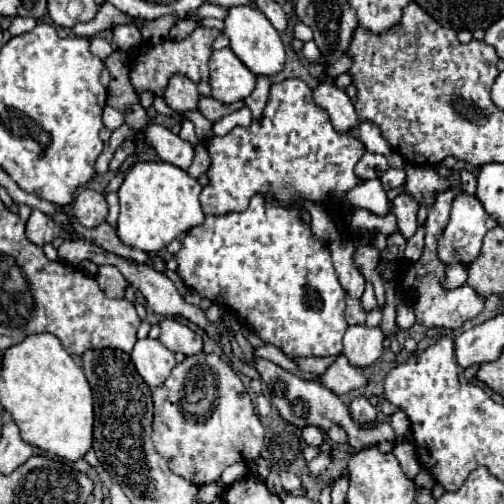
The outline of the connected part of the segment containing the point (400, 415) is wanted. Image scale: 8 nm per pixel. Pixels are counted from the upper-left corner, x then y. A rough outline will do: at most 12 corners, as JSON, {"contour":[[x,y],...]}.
{"contour":[[398,412],[390,418],[396,440],[394,444],[406,442],[410,428],[406,412]]}

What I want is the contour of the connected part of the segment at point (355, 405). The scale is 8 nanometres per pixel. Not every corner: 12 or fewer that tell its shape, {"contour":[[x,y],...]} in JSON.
{"contour":[[366,398],[350,404],[350,414],[358,424],[374,424],[378,410]]}

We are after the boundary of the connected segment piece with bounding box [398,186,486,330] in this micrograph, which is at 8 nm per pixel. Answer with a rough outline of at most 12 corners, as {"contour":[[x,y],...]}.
{"contour":[[458,186],[428,208],[424,252],[404,264],[400,288],[414,294],[416,322],[456,330],[484,310],[484,296],[442,286],[436,246]]}

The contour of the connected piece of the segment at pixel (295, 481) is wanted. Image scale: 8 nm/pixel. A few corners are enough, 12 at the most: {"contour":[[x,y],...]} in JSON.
{"contour":[[282,472],[280,480],[286,492],[298,490],[300,478],[292,472]]}

